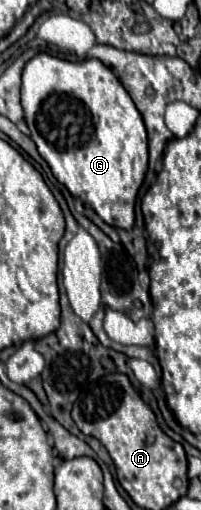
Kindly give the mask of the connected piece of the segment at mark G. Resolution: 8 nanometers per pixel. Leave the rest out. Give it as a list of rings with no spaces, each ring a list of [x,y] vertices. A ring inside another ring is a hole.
[[[37,54],[23,68],[21,104],[25,122],[31,130],[31,140],[37,144],[37,150],[49,164],[53,176],[85,206],[93,208],[109,226],[131,230],[137,192],[147,172],[147,130],[129,92],[115,74],[97,58],[69,62],[49,54]]]

